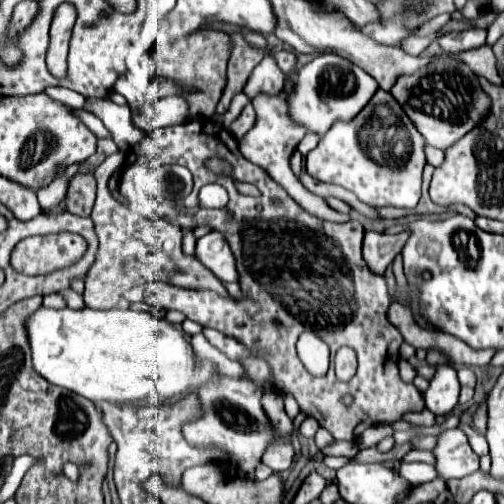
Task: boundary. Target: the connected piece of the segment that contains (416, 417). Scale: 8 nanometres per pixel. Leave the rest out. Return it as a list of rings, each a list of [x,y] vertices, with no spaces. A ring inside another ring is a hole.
[[[424,409],[424,411],[420,411],[420,413],[410,413],[410,415],[408,415],[408,421],[410,421],[410,423],[414,423],[414,425],[430,427],[430,425],[434,425],[434,423],[436,423],[436,415],[434,415],[432,411]]]

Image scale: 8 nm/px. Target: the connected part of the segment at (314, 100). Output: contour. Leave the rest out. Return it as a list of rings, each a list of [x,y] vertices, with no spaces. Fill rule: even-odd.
[[[324,53],[298,71],[294,91],[290,93],[290,117],[308,131],[324,135],[334,121],[354,119],[372,99],[376,89],[378,83],[366,71],[334,53]]]

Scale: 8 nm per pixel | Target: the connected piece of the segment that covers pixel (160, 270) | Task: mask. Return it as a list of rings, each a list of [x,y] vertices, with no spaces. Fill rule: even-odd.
[[[116,151],[106,157],[94,177],[98,183],[98,197],[92,209],[90,219],[94,221],[94,231],[98,237],[98,253],[94,265],[84,275],[84,303],[92,309],[112,309],[118,305],[122,295],[136,285],[152,283],[152,281],[166,281],[170,285],[186,287],[186,289],[214,289],[226,295],[226,289],[216,279],[212,271],[202,267],[196,257],[186,257],[182,253],[182,229],[164,221],[164,219],[146,219],[138,213],[132,213],[126,205],[118,203],[112,193],[108,191],[110,175],[122,165],[124,153]]]

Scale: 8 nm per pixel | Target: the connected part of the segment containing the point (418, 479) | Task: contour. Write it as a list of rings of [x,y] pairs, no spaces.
[[[402,463],[400,467],[400,475],[412,485],[412,487],[418,487],[426,481],[434,480],[436,477],[436,471],[432,465],[428,463]]]

